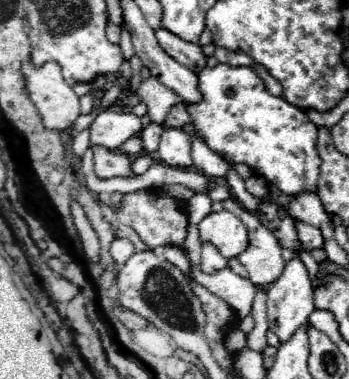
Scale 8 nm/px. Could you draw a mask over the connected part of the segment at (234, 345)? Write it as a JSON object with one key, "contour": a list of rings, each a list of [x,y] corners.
{"contour":[[[234,329],[234,331],[228,333],[224,345],[226,345],[228,353],[236,353],[236,351],[240,351],[240,349],[246,347],[246,335],[240,329]]]}

